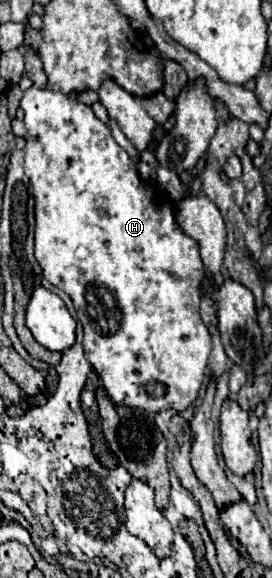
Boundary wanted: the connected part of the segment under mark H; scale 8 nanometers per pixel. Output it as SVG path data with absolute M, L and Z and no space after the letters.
M29 88L23 94L21 108L25 110L25 174L31 180L33 194L35 194L35 258L43 268L45 280L49 280L53 286L67 292L75 304L75 312L79 316L79 322L83 324L85 338L83 338L83 350L85 358L93 364L99 378L103 380L103 386L109 394L109 398L115 404L125 404L133 408L143 408L151 412L161 410L185 410L189 404L197 400L199 388L205 378L207 358L211 352L211 336L207 332L207 326L203 324L199 316L199 302L201 302L201 282L205 278L205 266L199 258L199 244L197 240L183 234L183 230L175 222L175 206L171 200L167 200L167 206L159 204L153 190L139 178L139 172L135 168L135 162L131 156L113 140L111 130L107 124L103 124L89 106L73 100L71 96L63 92L51 92L47 88Z

